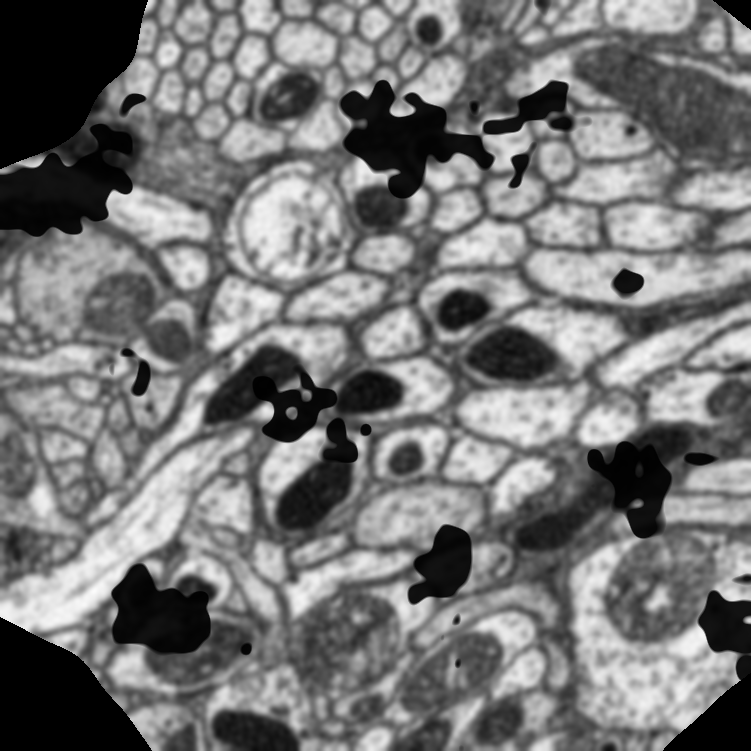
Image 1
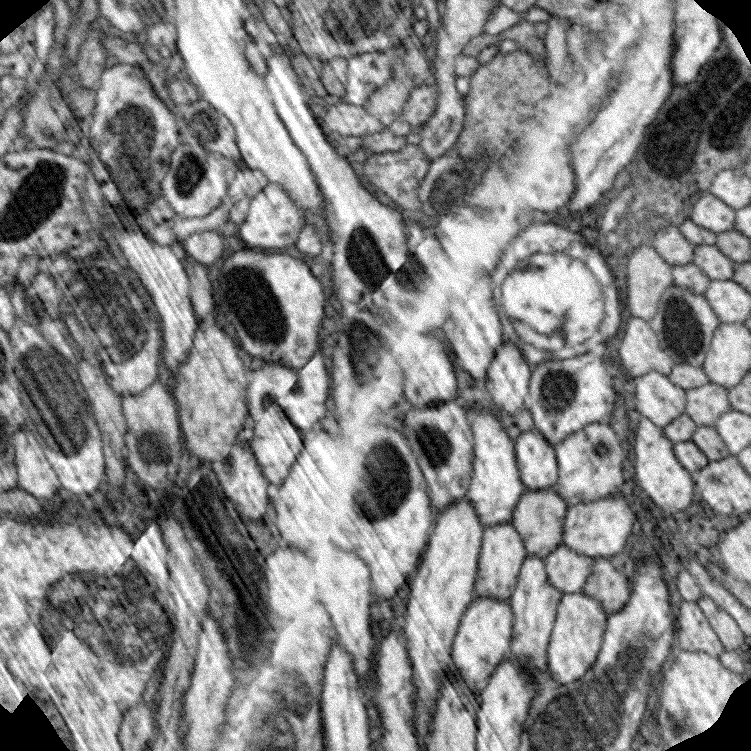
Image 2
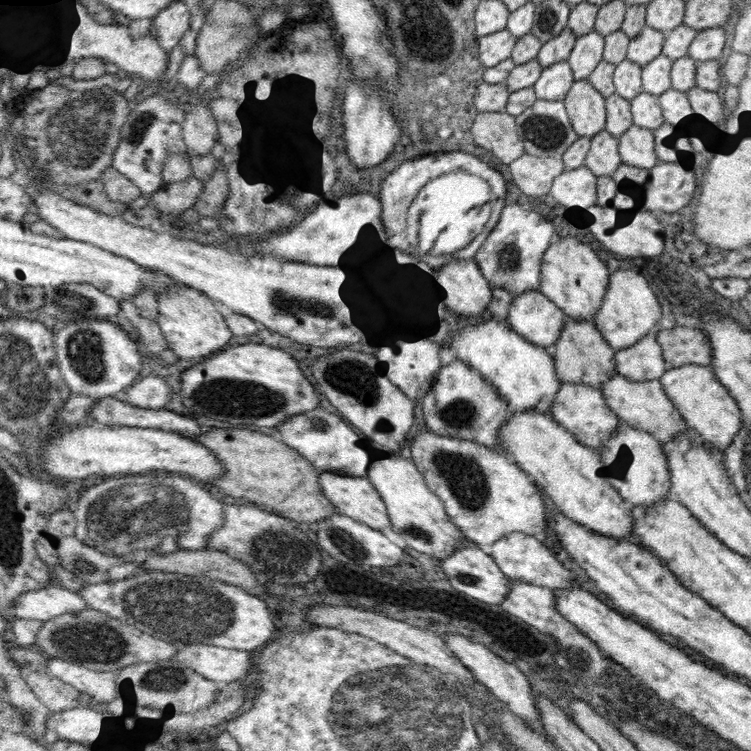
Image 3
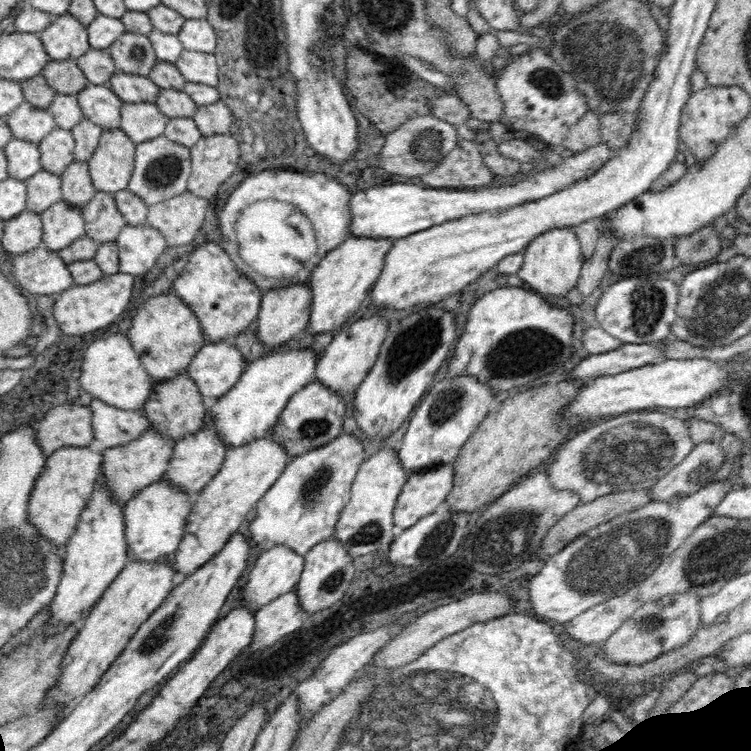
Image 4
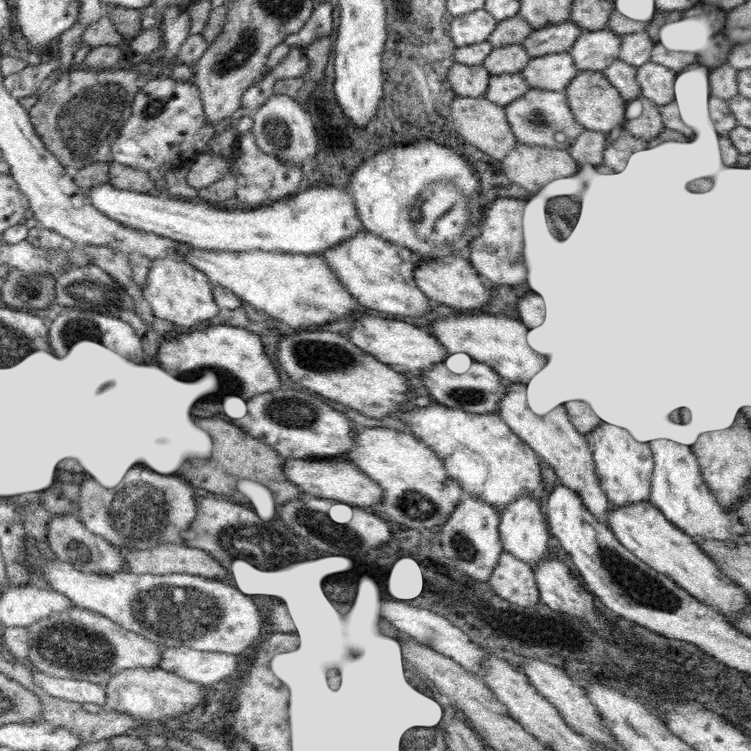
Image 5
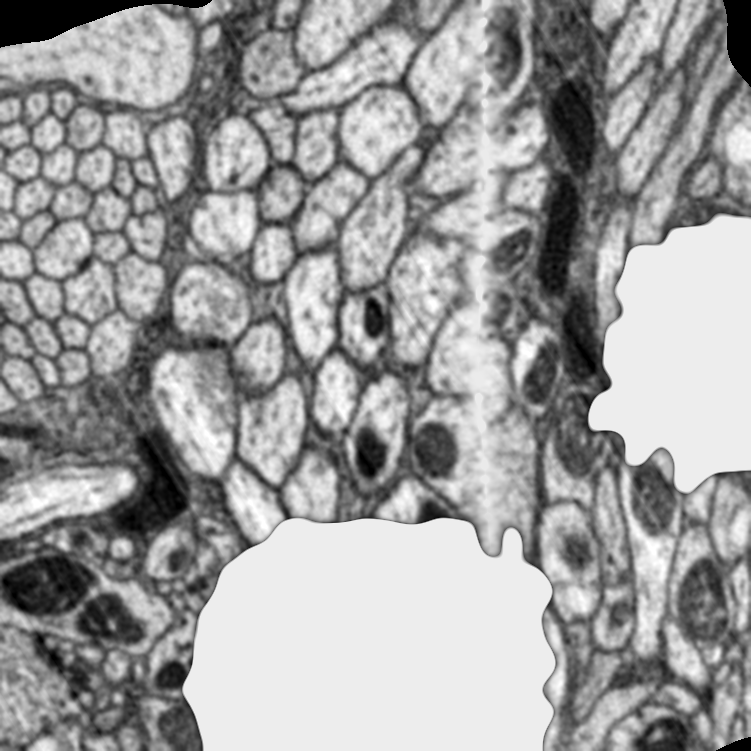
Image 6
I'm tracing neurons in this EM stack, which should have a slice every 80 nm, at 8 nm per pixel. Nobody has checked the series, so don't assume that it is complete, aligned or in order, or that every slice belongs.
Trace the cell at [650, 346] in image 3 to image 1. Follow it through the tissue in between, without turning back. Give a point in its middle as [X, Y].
[556, 162]

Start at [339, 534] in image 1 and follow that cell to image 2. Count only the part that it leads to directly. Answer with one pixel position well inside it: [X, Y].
[202, 301]

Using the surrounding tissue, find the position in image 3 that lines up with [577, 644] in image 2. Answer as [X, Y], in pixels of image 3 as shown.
[705, 401]

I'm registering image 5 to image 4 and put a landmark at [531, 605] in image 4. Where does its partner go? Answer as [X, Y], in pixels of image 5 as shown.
[271, 628]

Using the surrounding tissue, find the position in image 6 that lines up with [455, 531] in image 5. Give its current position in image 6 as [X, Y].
[510, 258]

